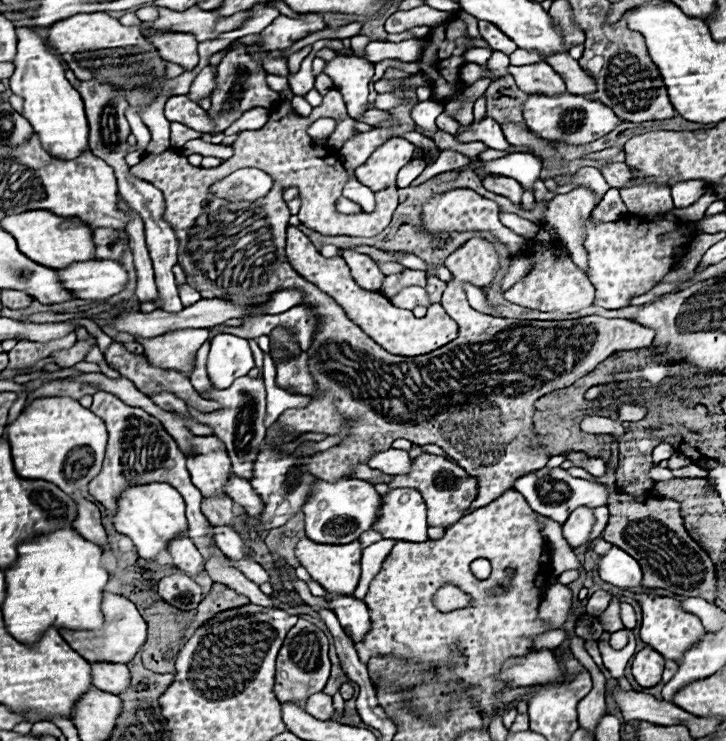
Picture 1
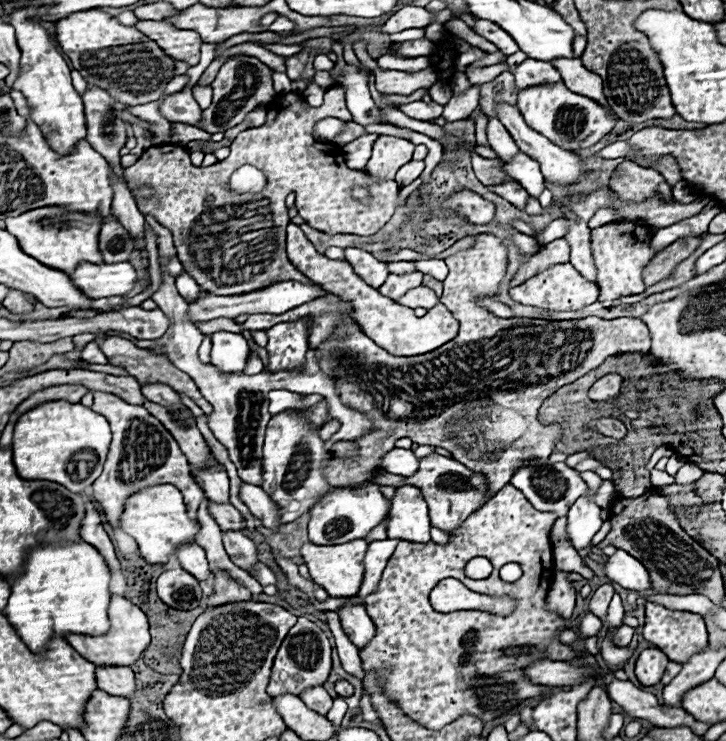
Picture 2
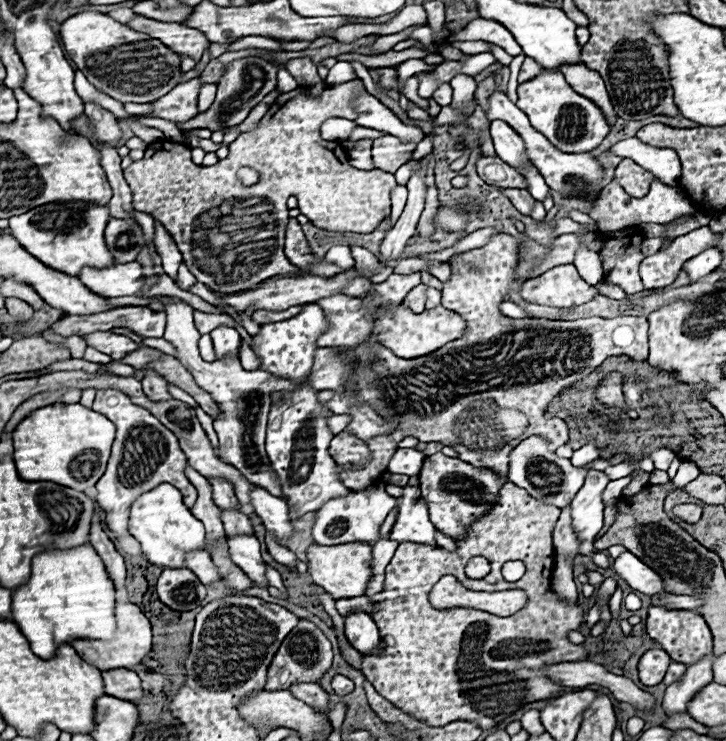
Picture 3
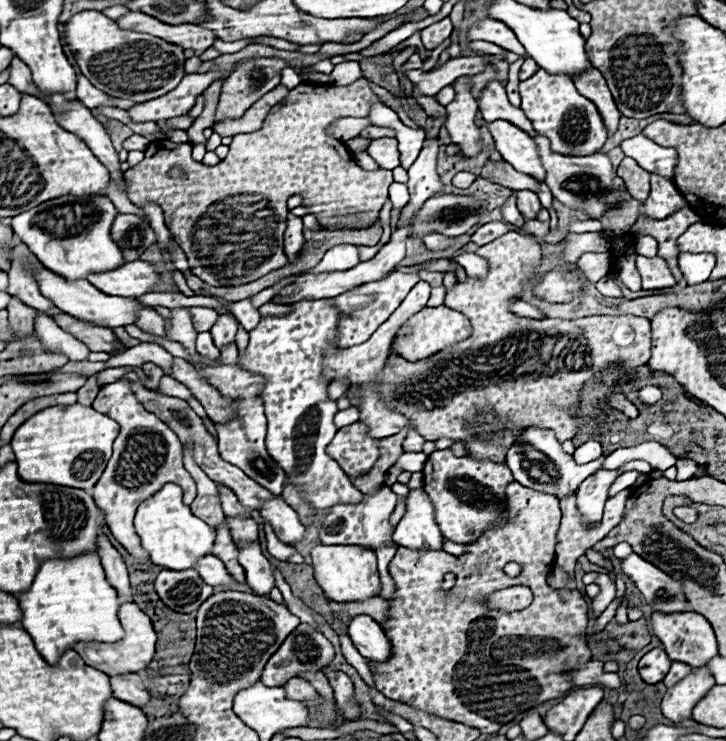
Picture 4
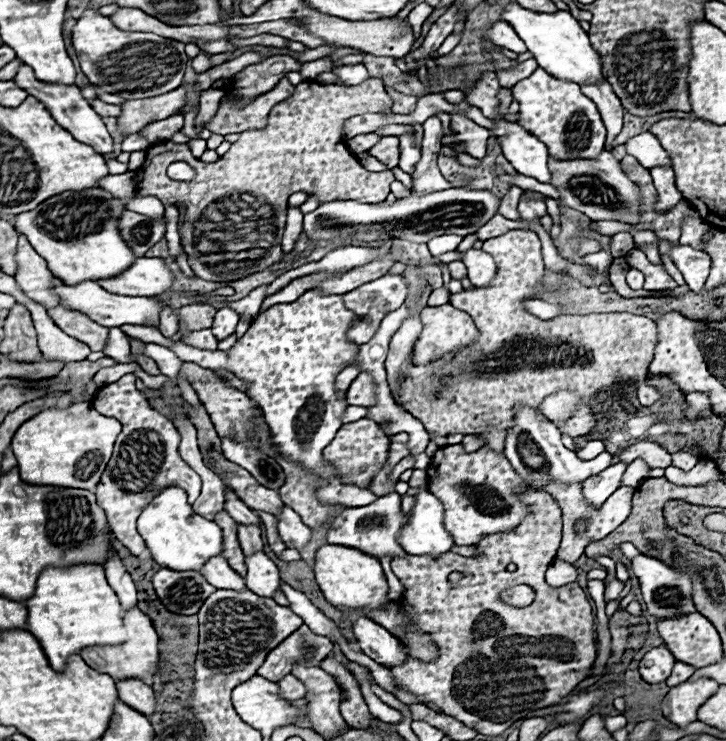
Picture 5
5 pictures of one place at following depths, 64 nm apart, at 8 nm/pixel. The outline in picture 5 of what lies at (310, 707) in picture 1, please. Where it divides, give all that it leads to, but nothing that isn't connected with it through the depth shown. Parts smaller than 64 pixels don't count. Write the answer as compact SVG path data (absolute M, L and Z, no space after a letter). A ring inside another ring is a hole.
M288 674L284 680L280 680L278 686L280 686L282 698L286 698L286 700L300 700L300 698L304 698L308 694L304 682L294 678L292 674Z

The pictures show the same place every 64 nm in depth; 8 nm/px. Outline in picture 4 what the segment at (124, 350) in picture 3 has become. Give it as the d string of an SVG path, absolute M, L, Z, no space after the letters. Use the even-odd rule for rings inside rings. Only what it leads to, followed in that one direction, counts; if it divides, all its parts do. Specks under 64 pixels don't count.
M58 314L54 316L56 324L70 332L72 336L80 338L90 350L96 350L96 352L108 352L108 354L116 354L116 350L120 350L124 344L114 336L114 332L110 328L98 328L98 326L86 326L84 322L76 320L76 318L70 318L68 314Z

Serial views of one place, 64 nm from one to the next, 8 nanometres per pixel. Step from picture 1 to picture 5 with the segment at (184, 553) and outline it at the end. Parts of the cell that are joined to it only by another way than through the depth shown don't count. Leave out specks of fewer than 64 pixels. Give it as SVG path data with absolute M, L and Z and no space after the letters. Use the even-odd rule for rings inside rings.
M210 558L202 566L202 576L206 578L208 584L224 590L246 590L246 580L238 576L234 570L230 570L228 562L224 558Z

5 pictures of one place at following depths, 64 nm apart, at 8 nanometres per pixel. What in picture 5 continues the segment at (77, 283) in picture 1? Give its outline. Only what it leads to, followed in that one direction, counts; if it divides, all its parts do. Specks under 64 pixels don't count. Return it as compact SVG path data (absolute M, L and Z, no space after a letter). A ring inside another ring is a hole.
M136 258L136 262L118 276L96 280L98 286L120 296L162 294L174 282L174 272L162 258Z

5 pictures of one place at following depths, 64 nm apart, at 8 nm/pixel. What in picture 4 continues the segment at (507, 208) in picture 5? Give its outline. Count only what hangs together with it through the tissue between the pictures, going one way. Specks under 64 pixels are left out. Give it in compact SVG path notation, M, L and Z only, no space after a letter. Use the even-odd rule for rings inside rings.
M510 196L508 202L504 204L504 214L502 216L504 216L506 222L510 222L510 224L514 224L518 228L524 226L524 216L522 216L517 208L516 202L514 202L514 196Z

